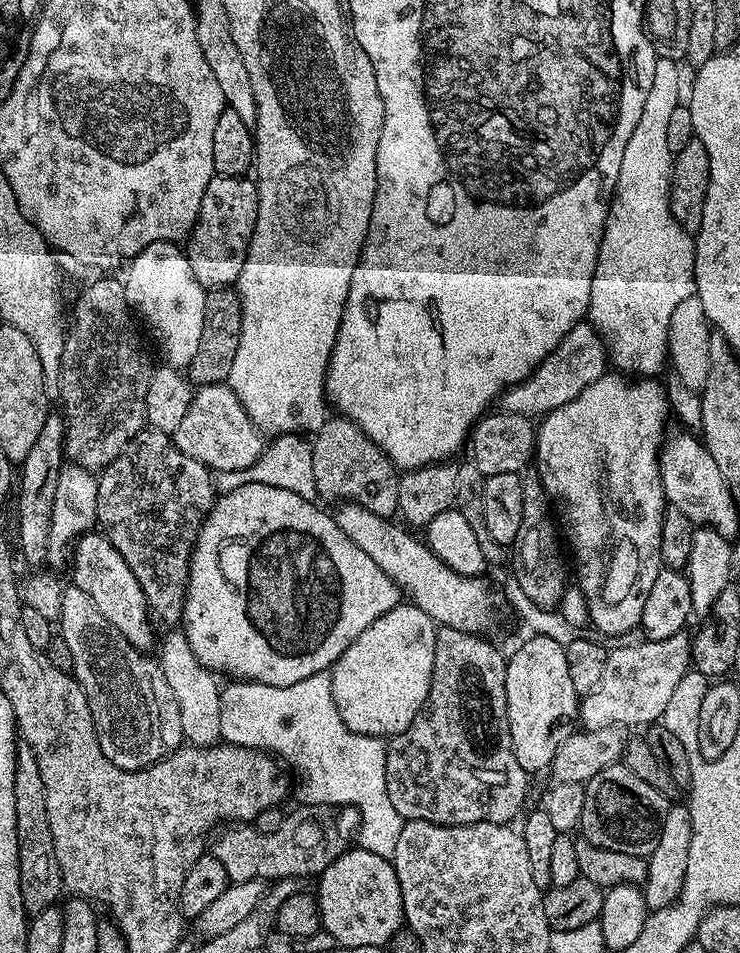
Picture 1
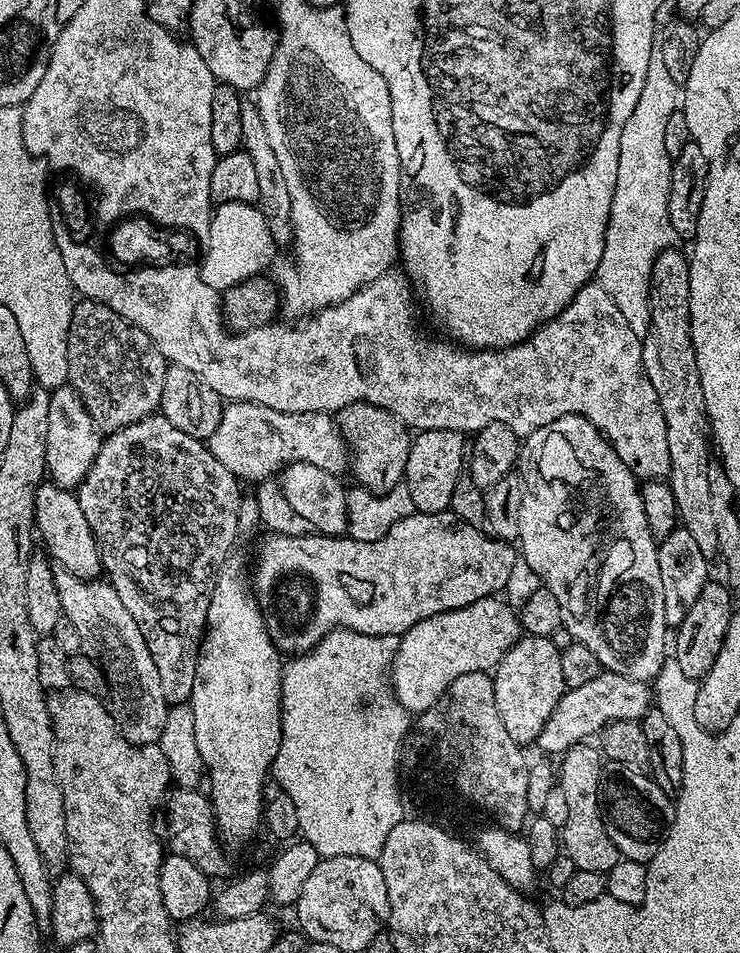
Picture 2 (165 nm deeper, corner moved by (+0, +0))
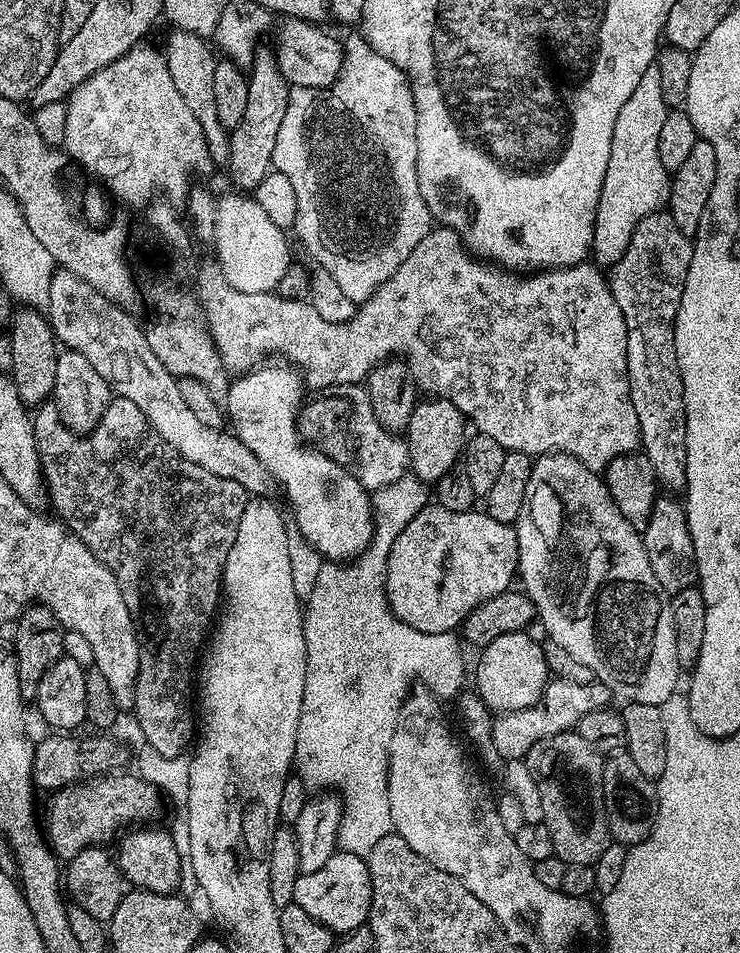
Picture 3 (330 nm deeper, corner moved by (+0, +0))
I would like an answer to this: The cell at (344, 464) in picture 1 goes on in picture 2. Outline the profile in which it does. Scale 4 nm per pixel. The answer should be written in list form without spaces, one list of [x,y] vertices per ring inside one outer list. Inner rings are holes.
[[[361,400],[335,413],[334,419],[348,444],[350,476],[356,479],[359,487],[368,492],[387,494],[394,486],[401,484],[406,458],[412,449],[412,436],[407,424],[390,414],[390,410],[382,410],[382,406]]]

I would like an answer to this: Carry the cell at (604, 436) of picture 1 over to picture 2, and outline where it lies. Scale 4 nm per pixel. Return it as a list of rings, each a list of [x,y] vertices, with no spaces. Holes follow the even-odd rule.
[[[563,416],[550,426],[542,426],[534,430],[523,441],[518,457],[518,475],[522,486],[522,514],[520,515],[520,534],[518,548],[522,557],[530,564],[534,574],[540,579],[541,585],[558,598],[558,606],[562,606],[562,618],[564,628],[569,632],[571,639],[578,644],[590,646],[598,658],[601,669],[613,672],[619,676],[625,676],[631,680],[655,681],[660,667],[664,665],[666,653],[664,653],[664,632],[669,631],[668,624],[664,620],[664,599],[662,598],[662,574],[658,574],[658,544],[652,539],[650,530],[646,526],[646,510],[642,510],[642,498],[640,497],[640,484],[638,478],[618,458],[607,438],[605,438],[589,420],[581,416]]]

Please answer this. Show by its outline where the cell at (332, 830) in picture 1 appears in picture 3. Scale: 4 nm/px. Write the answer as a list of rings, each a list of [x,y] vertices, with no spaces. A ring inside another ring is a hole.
[[[104,774],[87,782],[69,784],[59,789],[48,804],[46,839],[61,861],[67,862],[82,850],[93,846],[108,846],[121,835],[122,830],[141,822],[152,822],[160,812],[162,793],[138,774],[120,776]]]

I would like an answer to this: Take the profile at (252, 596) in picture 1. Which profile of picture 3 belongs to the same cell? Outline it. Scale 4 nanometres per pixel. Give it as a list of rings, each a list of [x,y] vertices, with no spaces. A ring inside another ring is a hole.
[[[435,502],[429,503],[427,508],[423,508],[414,518],[414,522],[410,522],[410,526],[406,526],[406,530],[402,530],[402,534],[398,534],[398,538],[392,547],[392,553],[388,559],[388,605],[392,607],[392,613],[396,615],[402,622],[406,622],[410,626],[414,626],[414,630],[422,630],[426,634],[442,634],[443,632],[456,632],[463,625],[467,616],[482,602],[486,602],[490,598],[494,598],[498,594],[509,591],[511,580],[518,575],[518,565],[520,555],[518,554],[518,538],[516,537],[516,529],[511,524],[503,524],[498,522],[498,518],[490,518],[487,511],[473,510],[470,512],[459,512],[458,510],[446,510],[441,504]]]

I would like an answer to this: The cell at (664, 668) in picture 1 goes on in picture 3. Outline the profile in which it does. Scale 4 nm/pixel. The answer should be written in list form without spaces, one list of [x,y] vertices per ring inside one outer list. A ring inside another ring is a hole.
[[[549,679],[542,698],[534,706],[517,712],[505,712],[493,723],[492,741],[502,758],[509,756],[512,762],[523,761],[534,742],[554,734],[573,731],[580,725],[582,718],[586,718],[586,714],[594,714],[594,710],[609,707],[613,703],[611,700],[614,700],[614,693],[602,683],[583,684]]]

